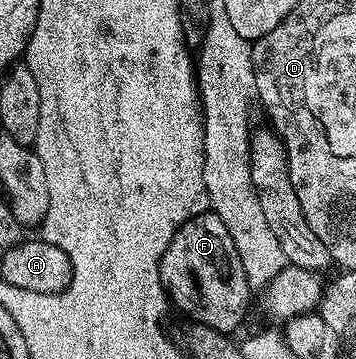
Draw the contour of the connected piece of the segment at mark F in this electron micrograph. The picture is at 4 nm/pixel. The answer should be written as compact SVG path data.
M207 211L188 219L174 233L168 243L168 251L164 251L158 262L160 279L166 288L169 304L174 305L182 313L187 313L193 324L203 325L217 333L233 334L233 329L242 325L246 317L246 308L250 305L252 290L244 275L244 267L240 263L240 255L236 251L236 243L232 243L232 235L228 235L228 227L220 223L220 219L212 211Z

